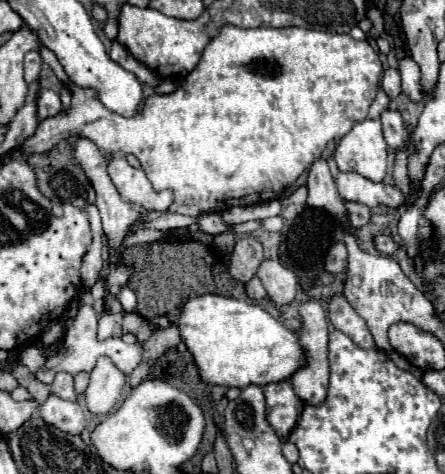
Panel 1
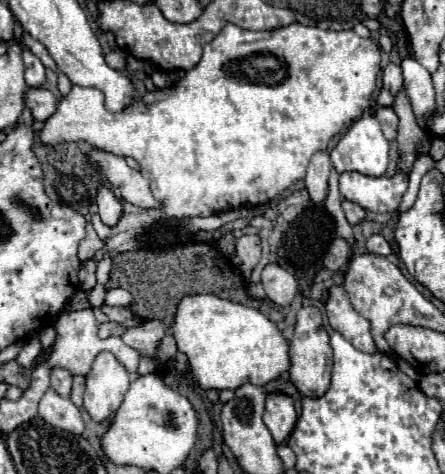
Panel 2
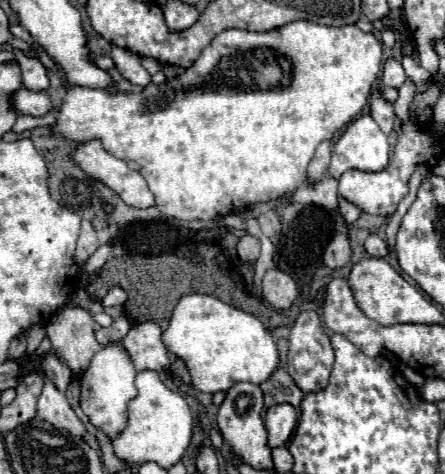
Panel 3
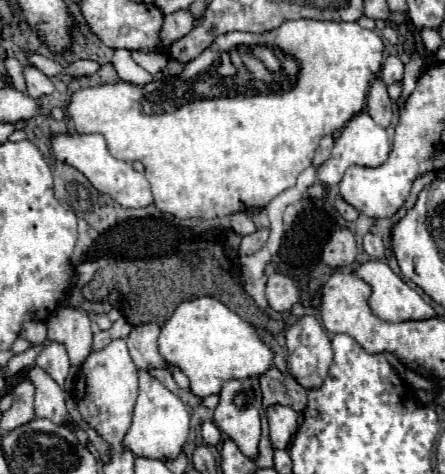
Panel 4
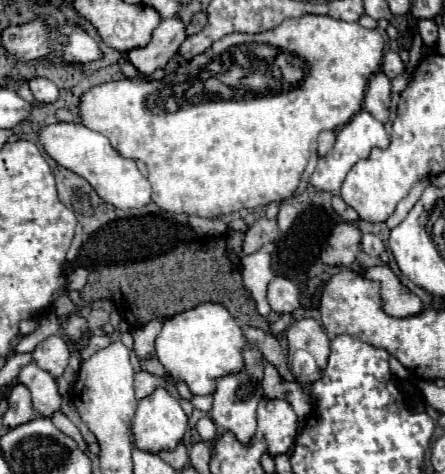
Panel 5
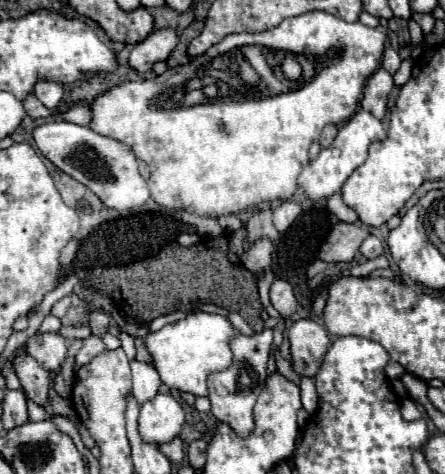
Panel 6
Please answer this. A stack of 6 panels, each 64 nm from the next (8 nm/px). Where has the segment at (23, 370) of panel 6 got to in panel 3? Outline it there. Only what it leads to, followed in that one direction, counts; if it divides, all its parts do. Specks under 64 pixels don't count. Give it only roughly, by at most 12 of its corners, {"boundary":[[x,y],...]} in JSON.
{"boundary":[[46,376],[38,396],[38,418],[84,438],[86,428],[66,394]]}

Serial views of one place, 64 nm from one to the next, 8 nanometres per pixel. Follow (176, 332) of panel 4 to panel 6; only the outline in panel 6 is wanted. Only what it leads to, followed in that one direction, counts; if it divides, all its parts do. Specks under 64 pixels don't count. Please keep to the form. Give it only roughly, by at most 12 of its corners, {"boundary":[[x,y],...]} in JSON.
{"boundary":[[218,314],[148,332],[160,380],[206,396],[206,376],[232,364],[234,326]]}

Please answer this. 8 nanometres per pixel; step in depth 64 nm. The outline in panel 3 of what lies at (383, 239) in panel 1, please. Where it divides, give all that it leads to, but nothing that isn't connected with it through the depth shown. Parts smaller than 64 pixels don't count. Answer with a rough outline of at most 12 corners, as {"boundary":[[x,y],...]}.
{"boundary":[[376,234],[366,238],[364,248],[370,256],[384,258],[386,242]]}

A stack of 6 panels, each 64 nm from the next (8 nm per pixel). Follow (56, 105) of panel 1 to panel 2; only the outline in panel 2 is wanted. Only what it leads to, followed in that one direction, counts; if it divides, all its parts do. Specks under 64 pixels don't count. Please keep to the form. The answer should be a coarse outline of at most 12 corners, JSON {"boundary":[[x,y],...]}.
{"boundary":[[30,88],[24,104],[36,120],[56,112],[56,98],[44,88]]}

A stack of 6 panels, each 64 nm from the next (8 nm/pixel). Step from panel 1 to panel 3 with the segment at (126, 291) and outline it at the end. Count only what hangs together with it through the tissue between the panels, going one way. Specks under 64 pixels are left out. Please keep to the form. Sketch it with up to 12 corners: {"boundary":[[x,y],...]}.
{"boundary":[[110,288],[106,306],[120,306],[126,302],[122,288]]}

